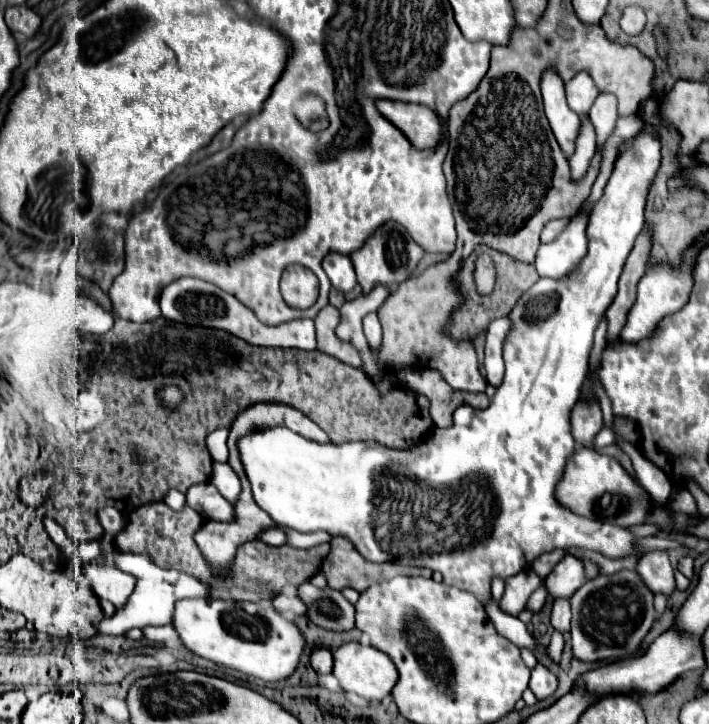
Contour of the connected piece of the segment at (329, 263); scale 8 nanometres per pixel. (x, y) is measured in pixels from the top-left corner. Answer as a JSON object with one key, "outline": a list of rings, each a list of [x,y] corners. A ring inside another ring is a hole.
{"outline":[[[328,253],[322,261],[322,269],[326,271],[332,285],[342,293],[348,293],[356,285],[356,273],[348,255]]]}

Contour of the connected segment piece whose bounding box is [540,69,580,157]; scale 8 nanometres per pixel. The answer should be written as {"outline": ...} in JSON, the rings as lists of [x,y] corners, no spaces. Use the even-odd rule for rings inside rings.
{"outline":[[[546,69],[546,73],[542,73],[540,89],[542,89],[544,111],[550,121],[550,127],[562,151],[570,157],[574,153],[574,139],[578,135],[580,117],[574,111],[570,111],[564,95],[564,81],[558,77],[556,69]]]}

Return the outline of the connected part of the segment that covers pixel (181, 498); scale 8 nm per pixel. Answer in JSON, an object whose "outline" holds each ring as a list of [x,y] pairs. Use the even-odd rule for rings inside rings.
{"outline":[[[170,489],[168,493],[166,493],[164,501],[168,503],[168,507],[172,507],[172,509],[176,509],[176,511],[182,511],[182,509],[186,507],[186,495],[175,489]]]}

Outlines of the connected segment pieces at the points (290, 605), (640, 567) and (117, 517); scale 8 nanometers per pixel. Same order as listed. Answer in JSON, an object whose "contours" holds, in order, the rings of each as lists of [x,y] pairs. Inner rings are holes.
{"contours":[[[[278,593],[278,597],[272,599],[272,605],[284,613],[292,613],[292,615],[304,615],[308,613],[308,607],[298,599],[296,593],[286,595],[286,593]]],[[[652,549],[648,553],[644,553],[636,565],[636,571],[640,573],[640,577],[646,581],[646,585],[654,591],[654,593],[666,593],[670,595],[676,587],[674,583],[674,569],[670,565],[668,559],[668,551],[662,549]]],[[[100,507],[98,509],[98,519],[100,519],[100,525],[104,527],[106,535],[110,535],[110,537],[116,537],[118,523],[126,521],[126,517],[118,509],[114,509],[114,507]]]]}

